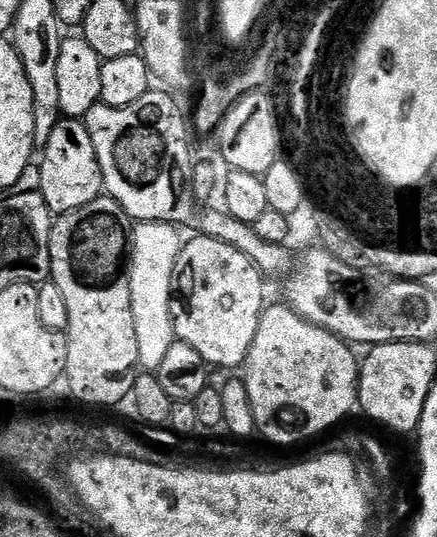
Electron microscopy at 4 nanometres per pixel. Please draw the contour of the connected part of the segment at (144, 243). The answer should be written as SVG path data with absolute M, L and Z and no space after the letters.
M148 220L133 225L130 238L130 293L132 294L132 322L136 322L138 368L157 373L160 362L175 340L171 299L174 294L174 271L178 255L182 253L184 236L172 224Z

